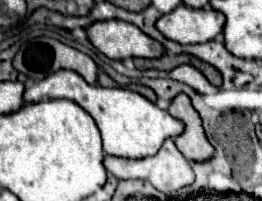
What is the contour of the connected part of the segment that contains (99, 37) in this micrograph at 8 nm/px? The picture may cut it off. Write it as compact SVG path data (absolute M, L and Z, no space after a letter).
M99 20L85 28L91 44L107 58L159 58L163 46L145 36L135 24L123 20Z

